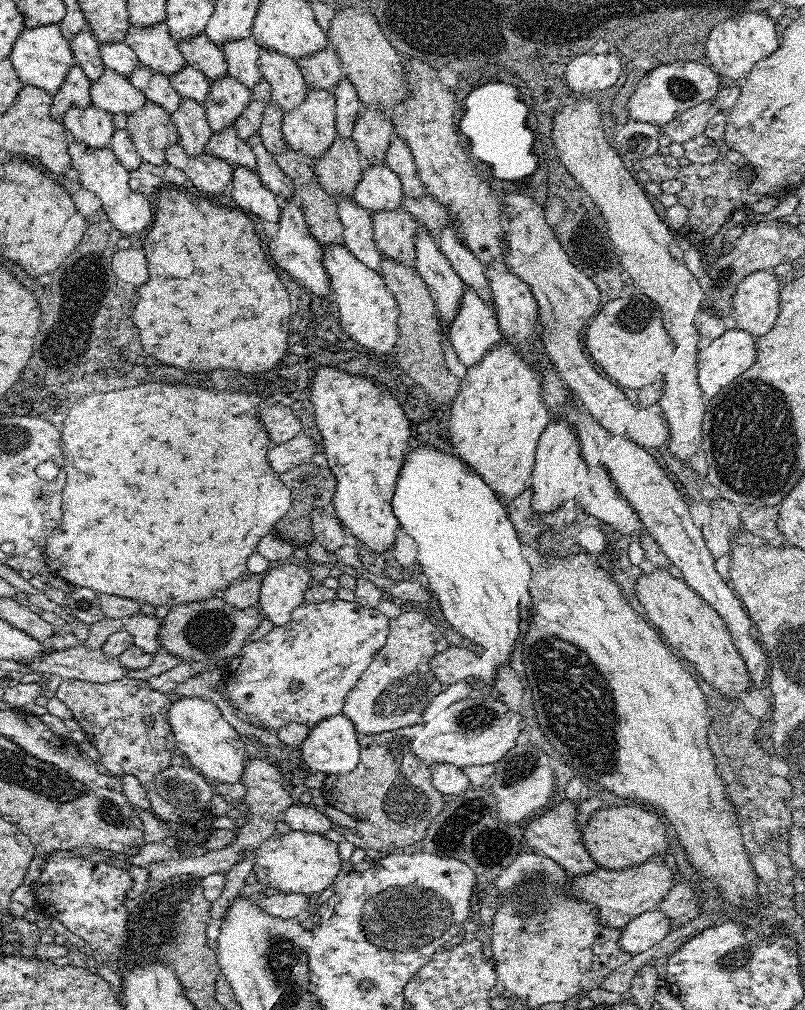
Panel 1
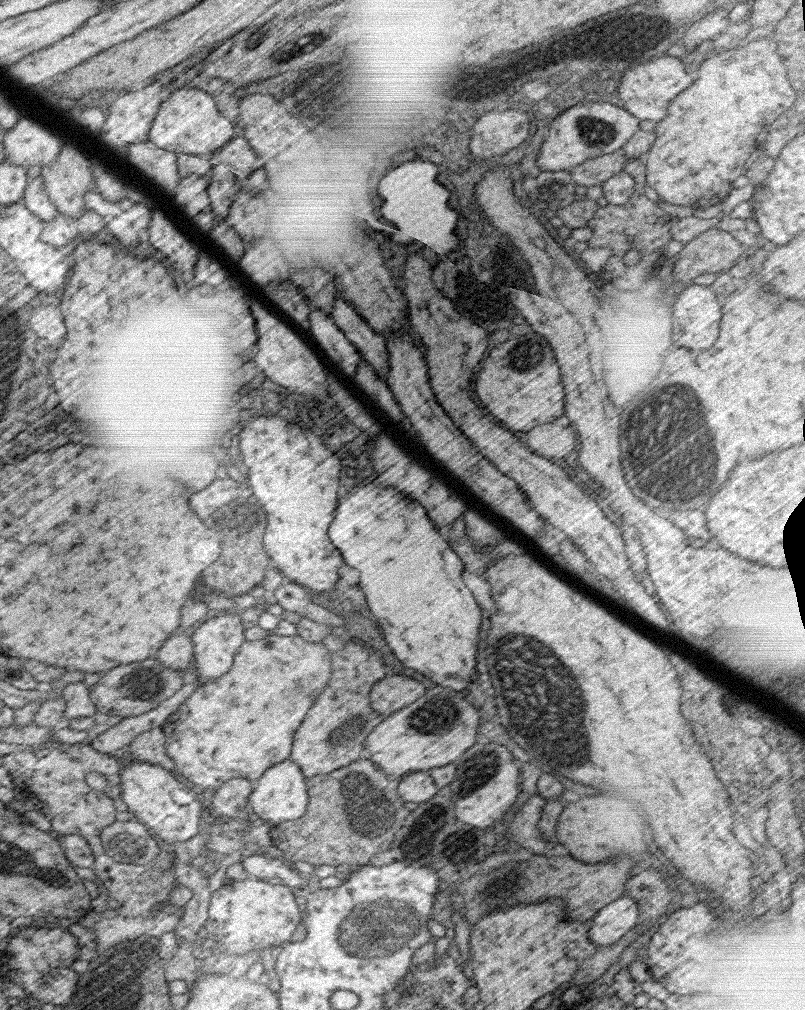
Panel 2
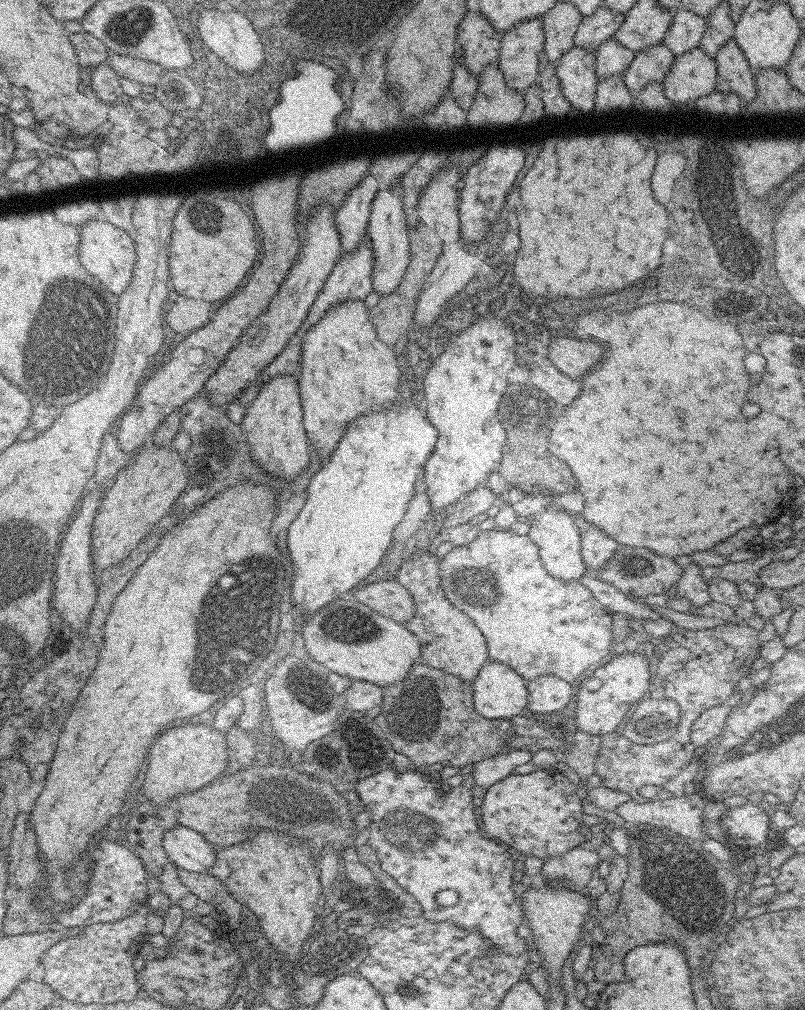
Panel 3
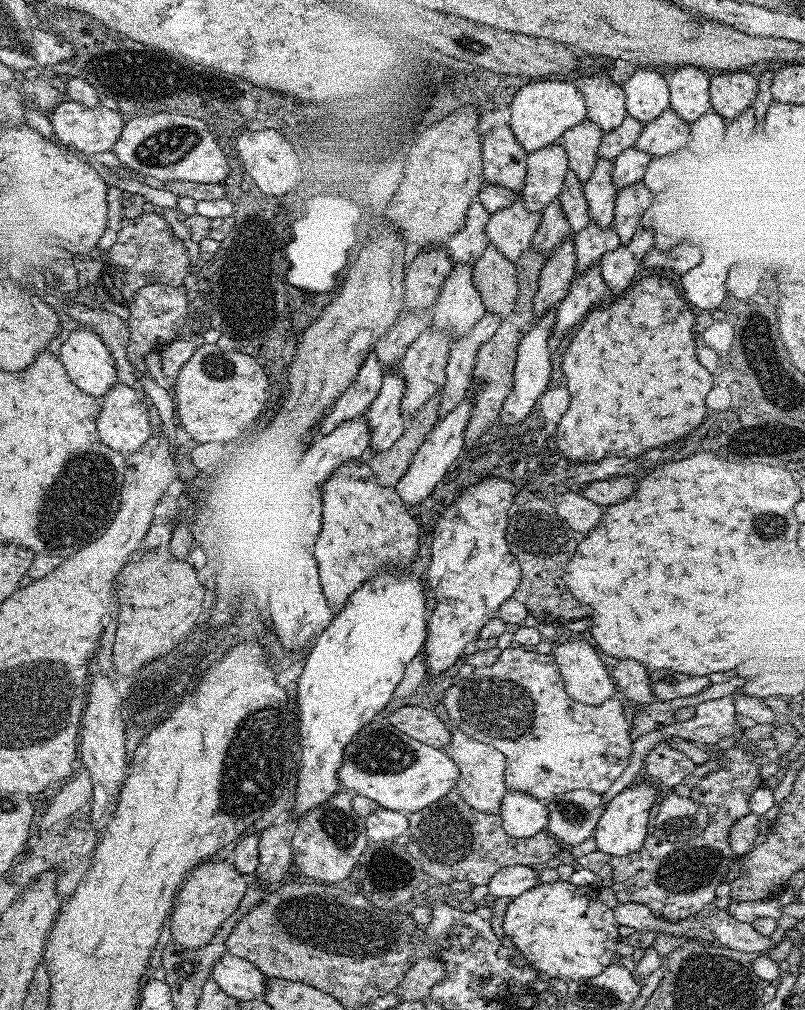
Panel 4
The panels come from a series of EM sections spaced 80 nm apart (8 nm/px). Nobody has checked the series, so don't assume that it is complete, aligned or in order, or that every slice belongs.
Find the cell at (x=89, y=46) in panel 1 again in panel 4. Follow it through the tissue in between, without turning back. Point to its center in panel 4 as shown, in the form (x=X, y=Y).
(x=737, y=132)

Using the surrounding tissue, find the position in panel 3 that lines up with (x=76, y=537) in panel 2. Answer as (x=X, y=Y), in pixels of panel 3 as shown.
(x=684, y=411)

